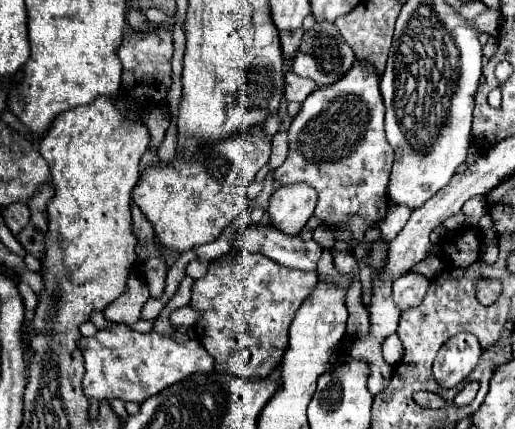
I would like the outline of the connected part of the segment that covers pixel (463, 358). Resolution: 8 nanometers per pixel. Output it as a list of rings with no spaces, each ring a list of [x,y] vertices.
[[[472,334],[452,336],[434,360],[434,378],[442,388],[452,388],[462,382],[478,364],[480,348]]]

